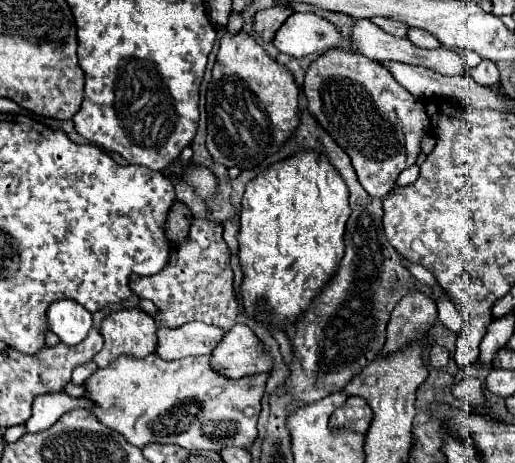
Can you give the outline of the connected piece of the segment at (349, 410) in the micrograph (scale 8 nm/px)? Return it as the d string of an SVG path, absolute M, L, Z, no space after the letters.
M348 397L346 403L334 411L330 419L332 429L352 429L356 433L366 433L372 421L372 411L364 399Z

